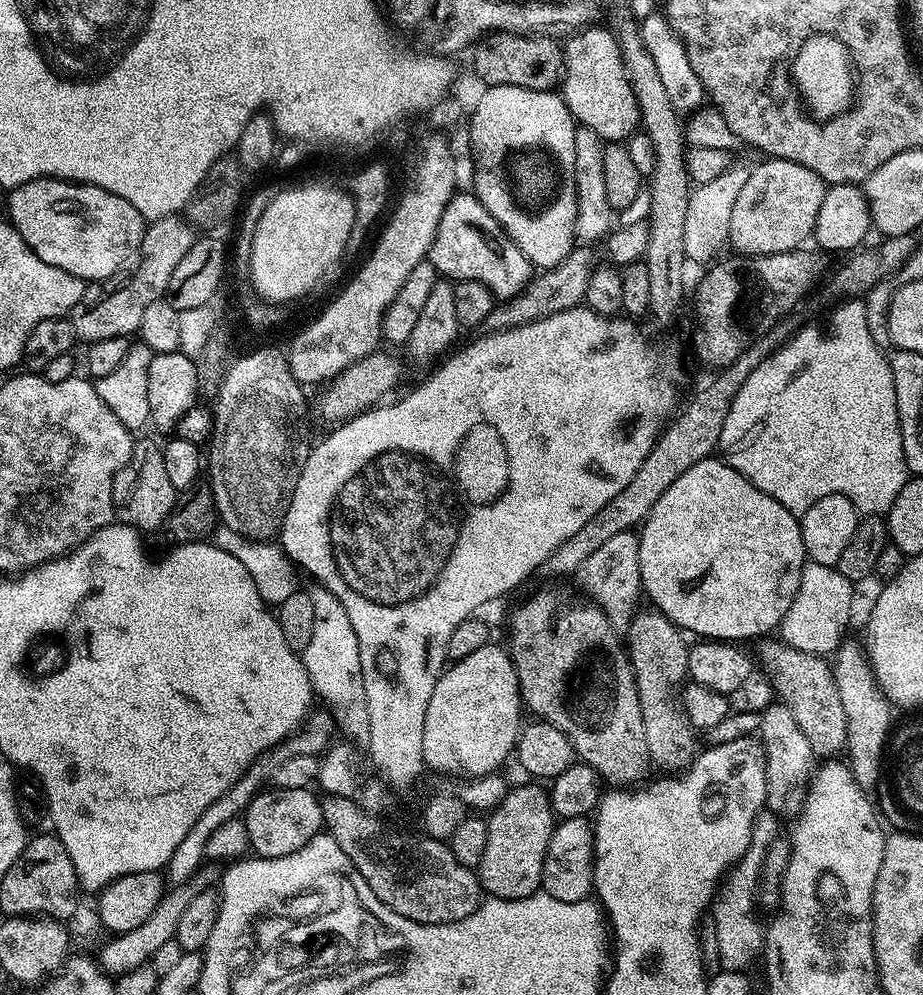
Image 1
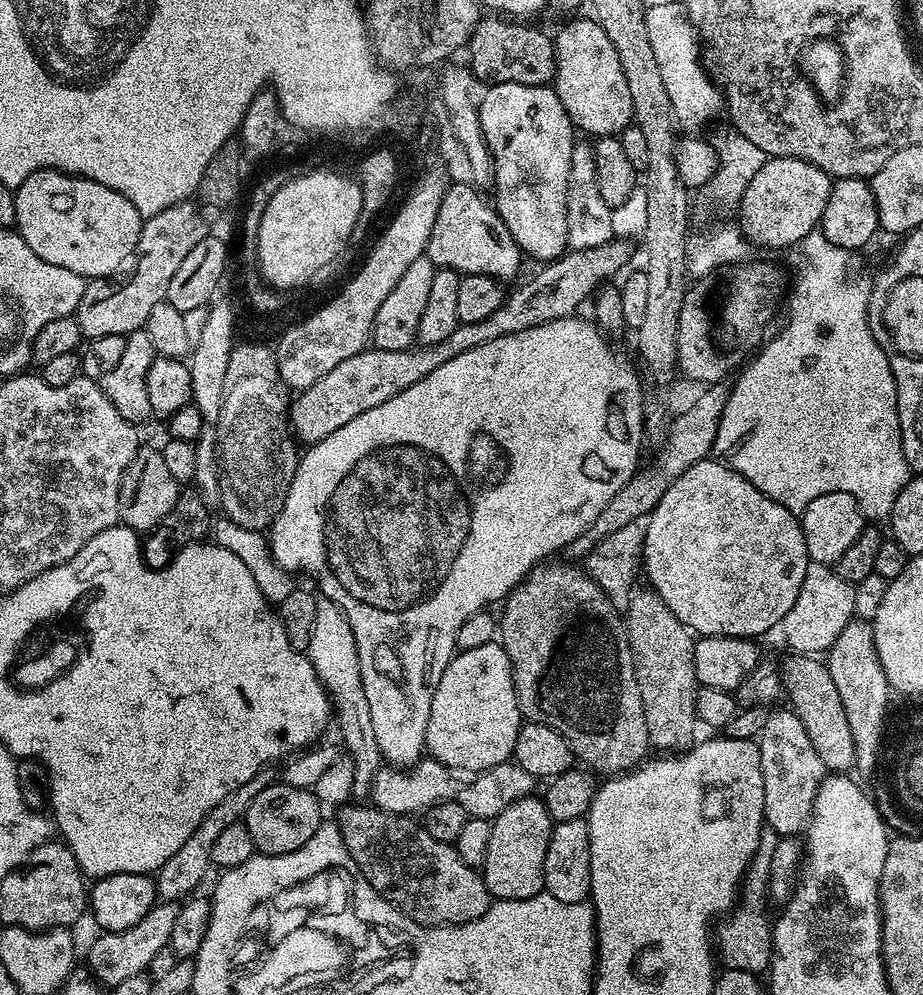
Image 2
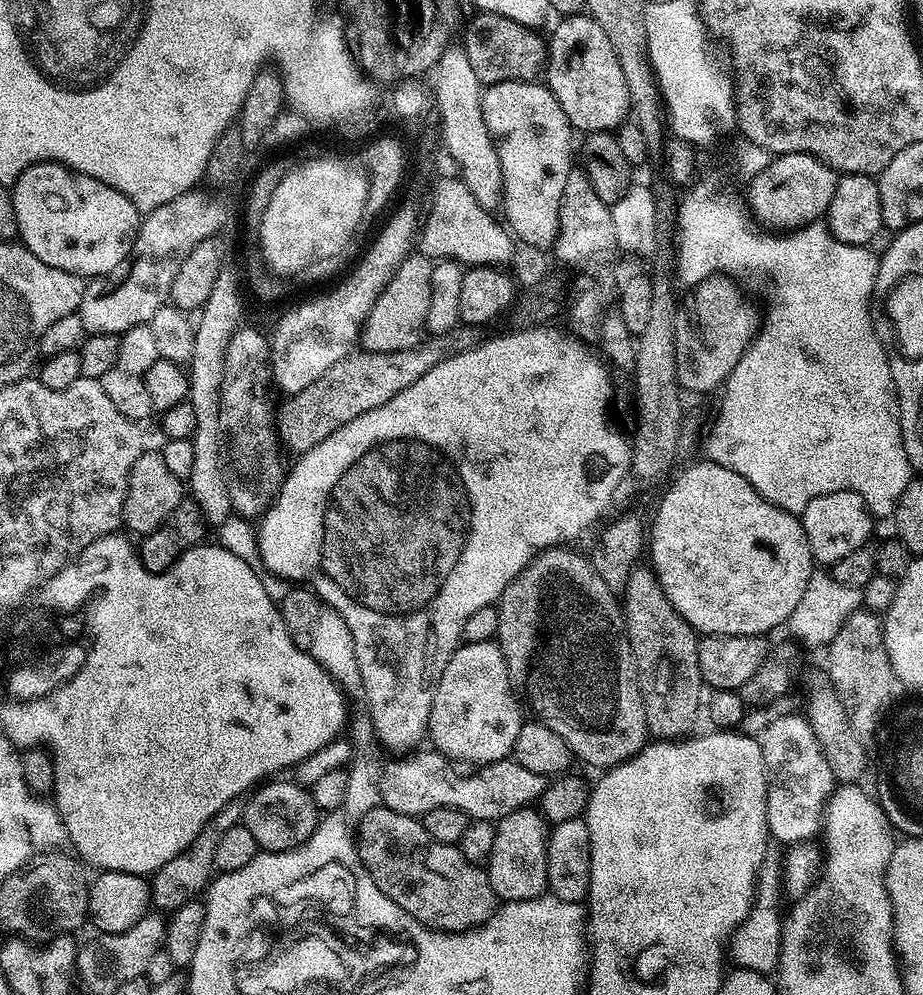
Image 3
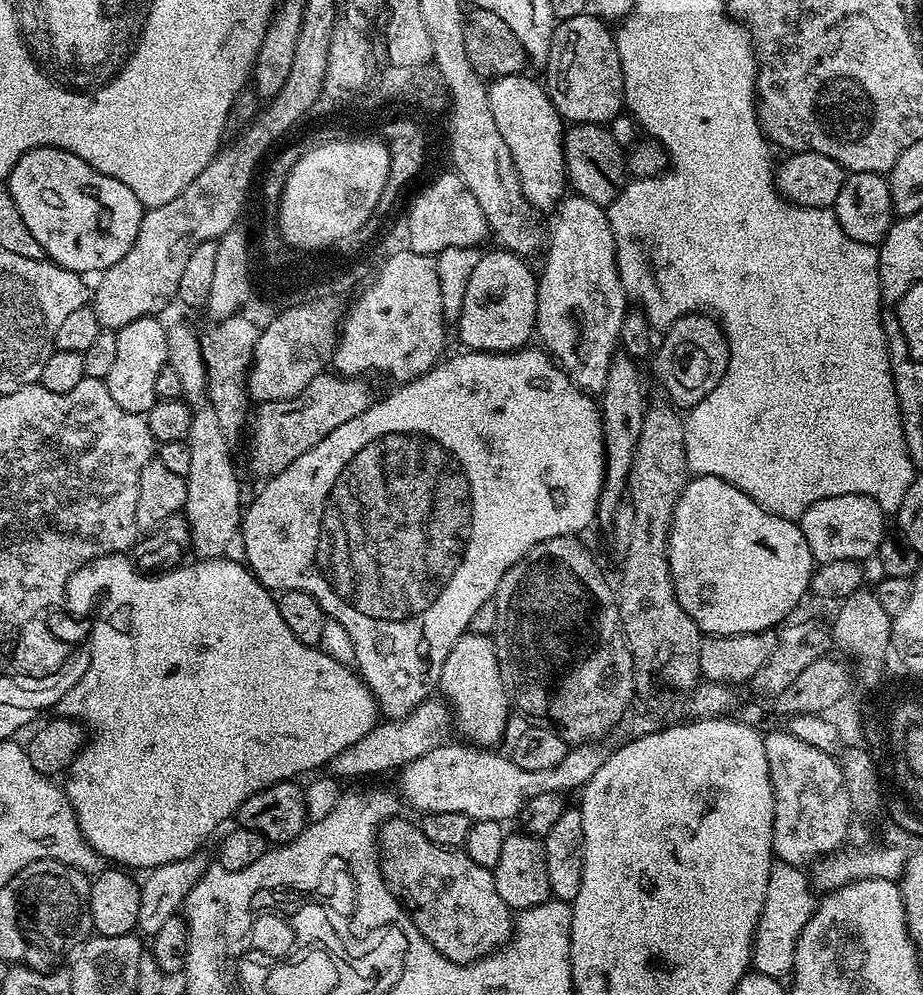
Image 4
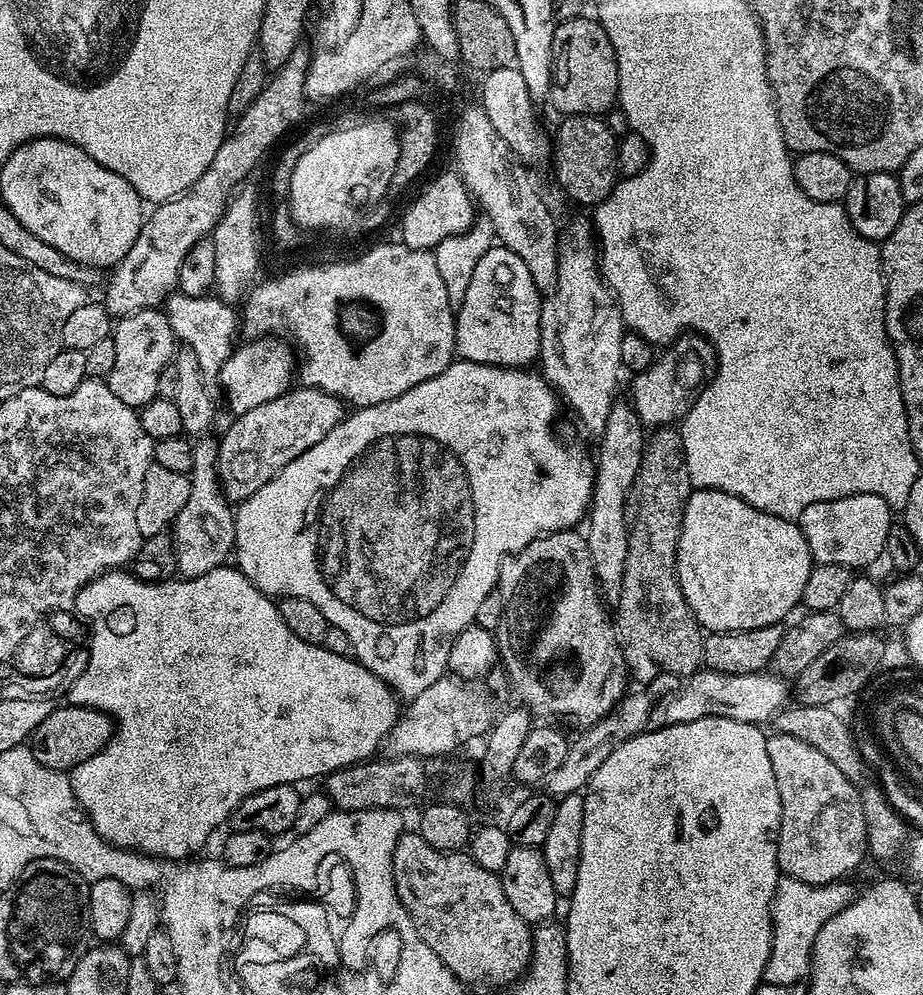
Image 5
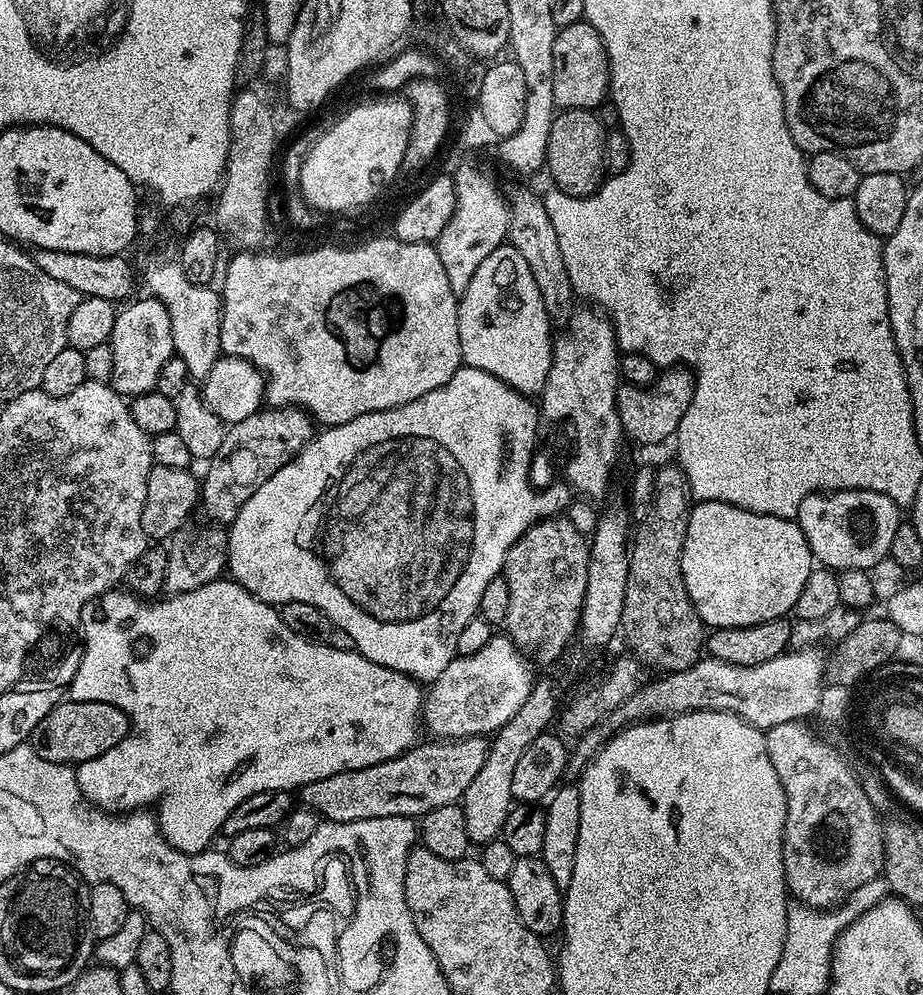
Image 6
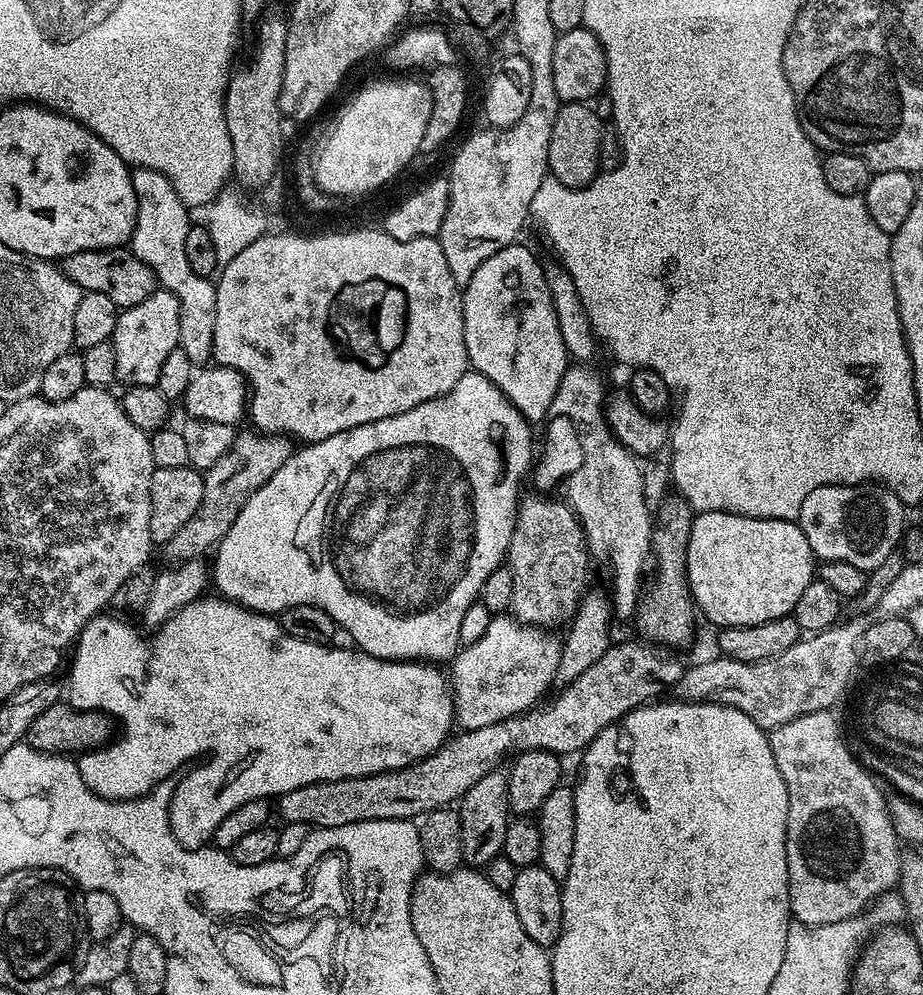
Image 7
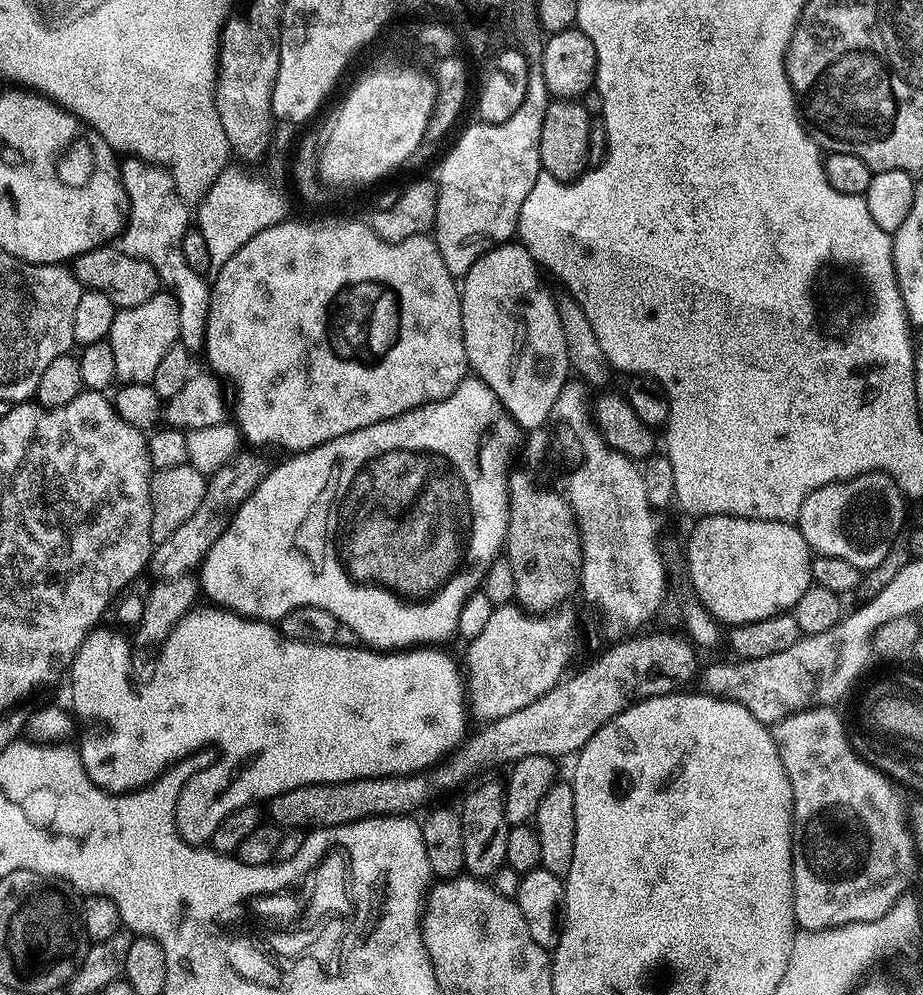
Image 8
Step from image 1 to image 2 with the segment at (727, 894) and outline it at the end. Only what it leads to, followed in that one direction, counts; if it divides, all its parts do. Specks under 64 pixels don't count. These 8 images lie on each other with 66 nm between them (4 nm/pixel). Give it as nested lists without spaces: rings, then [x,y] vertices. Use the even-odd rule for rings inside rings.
[[[765,826],[760,829],[760,847],[756,849],[748,870],[745,873],[745,879],[742,884],[743,895],[746,896],[746,902],[742,910],[738,911],[729,922],[724,923],[716,934],[716,948],[727,969],[748,971],[755,974],[762,973],[771,965],[772,955],[772,929],[771,923],[766,922],[761,912],[753,908],[754,904],[762,903],[768,898],[770,865],[774,856],[774,846],[777,842],[776,832],[772,827]]]

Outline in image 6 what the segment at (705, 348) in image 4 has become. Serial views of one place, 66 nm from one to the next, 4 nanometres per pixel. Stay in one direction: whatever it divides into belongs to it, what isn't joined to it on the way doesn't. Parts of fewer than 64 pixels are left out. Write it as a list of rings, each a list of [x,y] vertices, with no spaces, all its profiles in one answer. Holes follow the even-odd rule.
[[[680,366],[661,371],[656,383],[647,390],[638,388],[635,384],[621,383],[616,391],[616,409],[625,437],[629,441],[637,440],[640,444],[660,444],[663,440],[671,441],[690,406],[693,387],[693,373]]]

